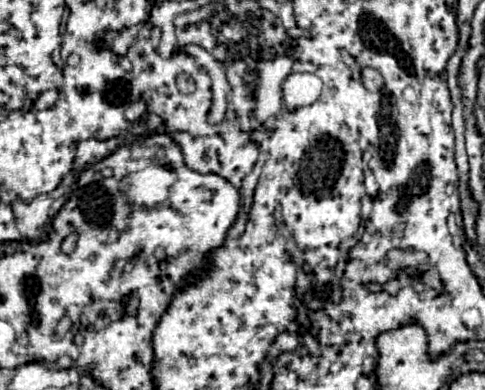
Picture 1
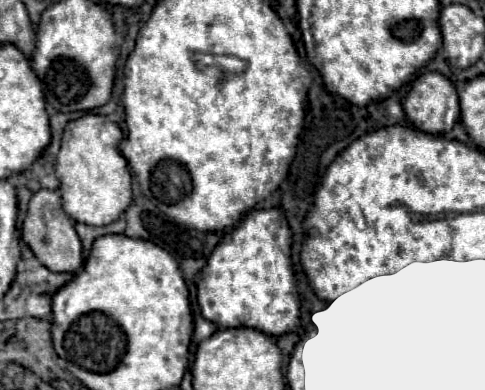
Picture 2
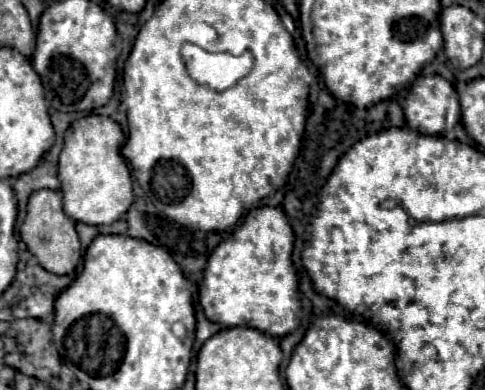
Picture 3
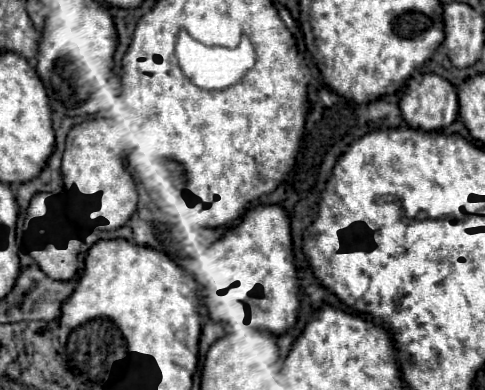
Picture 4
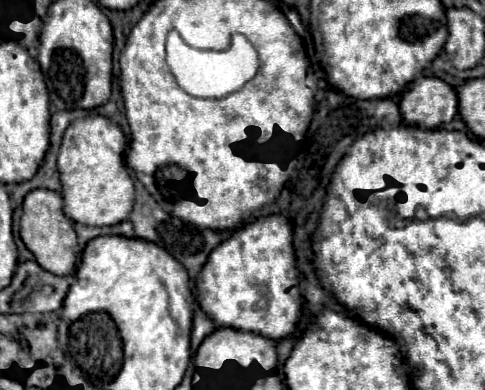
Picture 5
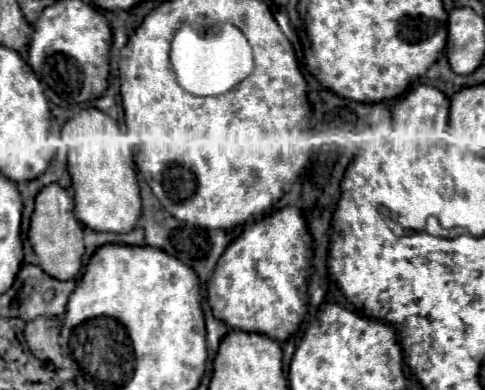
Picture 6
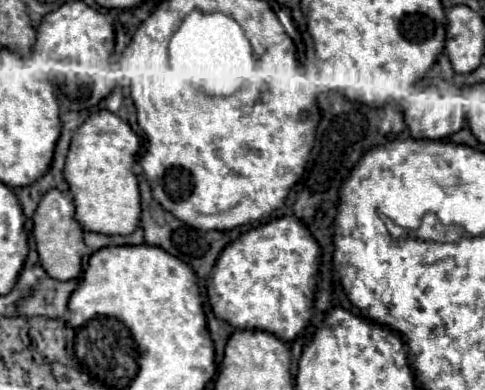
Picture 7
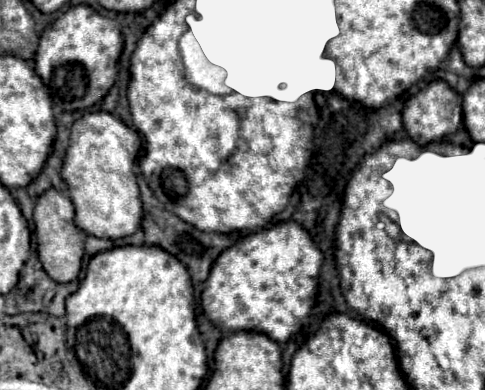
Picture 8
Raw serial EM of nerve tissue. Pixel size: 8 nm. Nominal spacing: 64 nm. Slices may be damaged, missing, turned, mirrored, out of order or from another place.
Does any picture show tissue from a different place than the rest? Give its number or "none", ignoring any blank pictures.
1

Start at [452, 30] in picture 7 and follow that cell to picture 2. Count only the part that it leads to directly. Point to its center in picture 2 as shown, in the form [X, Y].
[464, 35]

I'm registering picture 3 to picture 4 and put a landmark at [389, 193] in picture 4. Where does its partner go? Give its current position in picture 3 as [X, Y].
[391, 197]

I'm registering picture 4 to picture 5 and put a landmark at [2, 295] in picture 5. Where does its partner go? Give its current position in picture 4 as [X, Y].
[3, 302]

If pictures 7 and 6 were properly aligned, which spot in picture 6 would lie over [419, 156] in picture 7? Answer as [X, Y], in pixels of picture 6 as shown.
[415, 158]

